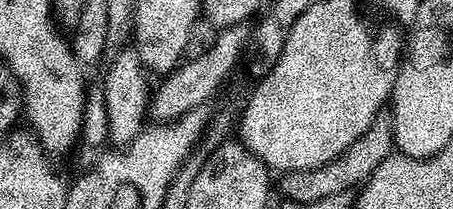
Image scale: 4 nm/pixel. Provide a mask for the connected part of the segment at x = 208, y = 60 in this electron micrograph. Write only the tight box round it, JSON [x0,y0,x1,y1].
[150,24,251,122]

